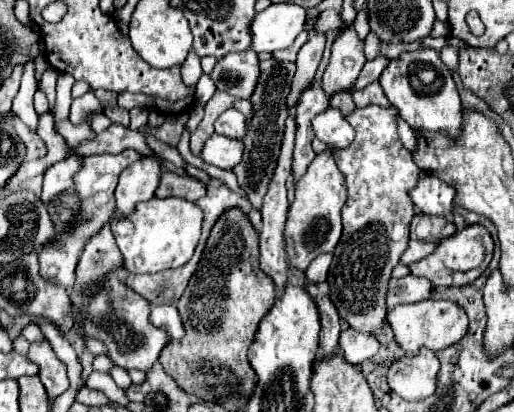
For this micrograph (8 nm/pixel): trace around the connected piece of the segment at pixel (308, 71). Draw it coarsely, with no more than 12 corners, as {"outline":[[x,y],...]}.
{"outline":[[310,30],[310,40],[298,52],[290,110],[296,106],[300,90],[314,80],[322,58],[326,36]]}

